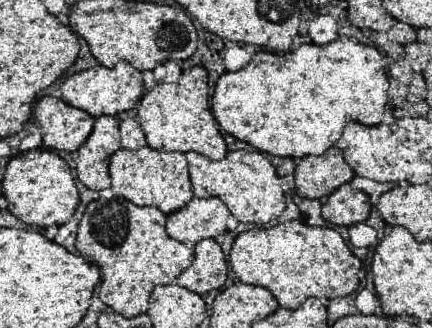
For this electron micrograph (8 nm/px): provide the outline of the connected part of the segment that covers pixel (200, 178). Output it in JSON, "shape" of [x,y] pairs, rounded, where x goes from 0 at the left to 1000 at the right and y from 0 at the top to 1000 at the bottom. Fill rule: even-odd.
{"shape":[[[565,454],[537,460],[509,497],[486,491],[472,473],[440,460],[435,466],[435,540],[440,540],[440,558],[444,558],[444,595],[454,607],[500,601],[519,613],[532,655],[546,674],[560,674],[560,680],[625,680],[625,674],[639,674],[657,649],[655,549],[639,534],[639,515],[634,515],[634,503],[625,497],[616,470],[602,460],[565,460]]]}

